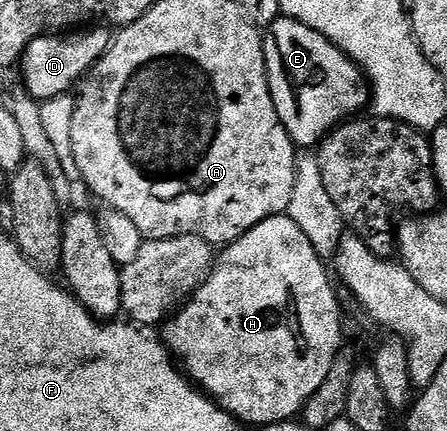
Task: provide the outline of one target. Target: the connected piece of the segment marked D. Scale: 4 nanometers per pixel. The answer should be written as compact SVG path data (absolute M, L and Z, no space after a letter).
M86 27L81 31L66 31L61 35L37 37L26 48L20 62L25 90L41 103L51 101L71 92L70 88L77 86L82 78L90 72L92 66L108 51L112 33L106 27Z

